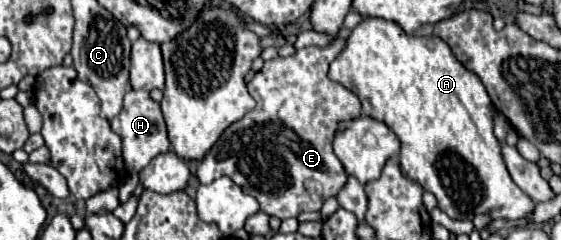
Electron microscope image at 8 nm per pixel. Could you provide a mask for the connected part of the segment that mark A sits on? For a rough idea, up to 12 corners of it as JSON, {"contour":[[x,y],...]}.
{"contour":[[364,17],[328,77],[452,219],[522,219],[494,107],[440,37]]}

